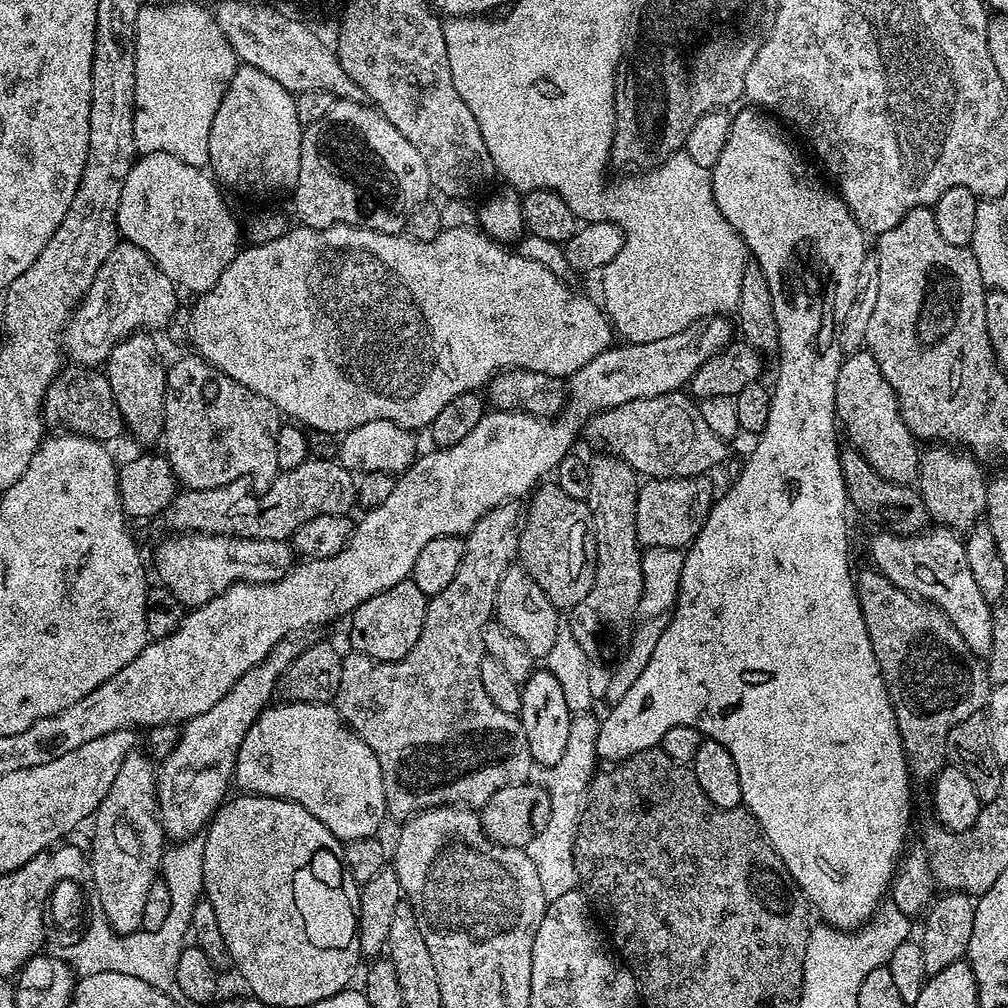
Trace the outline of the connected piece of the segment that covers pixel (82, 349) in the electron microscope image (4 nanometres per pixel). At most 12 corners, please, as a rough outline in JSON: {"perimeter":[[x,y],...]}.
{"perimeter":[[117,243],[62,333],[69,361],[100,366],[163,329],[177,285]]}

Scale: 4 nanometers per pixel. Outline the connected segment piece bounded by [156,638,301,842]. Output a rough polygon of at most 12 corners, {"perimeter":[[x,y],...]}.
{"perimeter":[[279,640],[180,728],[156,807],[169,841],[207,829],[236,755],[300,652]]}

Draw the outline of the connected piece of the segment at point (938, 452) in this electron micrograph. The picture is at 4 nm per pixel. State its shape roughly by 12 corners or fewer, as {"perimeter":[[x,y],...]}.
{"perimeter":[[955,446],[920,453],[929,517],[967,534],[985,519],[981,461]]}

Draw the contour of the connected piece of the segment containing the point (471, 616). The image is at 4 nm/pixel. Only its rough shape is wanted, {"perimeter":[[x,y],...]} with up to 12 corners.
{"perimeter":[[522,512],[482,514],[406,658],[344,656],[334,707],[387,815],[529,783],[482,687]]}

